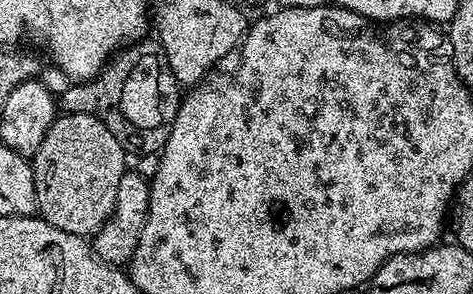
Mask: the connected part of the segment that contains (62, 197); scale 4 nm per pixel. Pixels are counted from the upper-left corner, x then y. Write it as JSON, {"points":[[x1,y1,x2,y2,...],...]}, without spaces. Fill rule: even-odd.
{"points":[[64,113,57,116,50,131,46,131,46,139,42,139,42,147,38,147,30,159,39,217,58,227,58,231,70,231,70,235,91,238,114,211,114,203,118,199,118,183,122,183,122,175,126,171,124,153,126,154,125,146,113,135,110,127,106,127,106,123,102,123,95,115]]}

